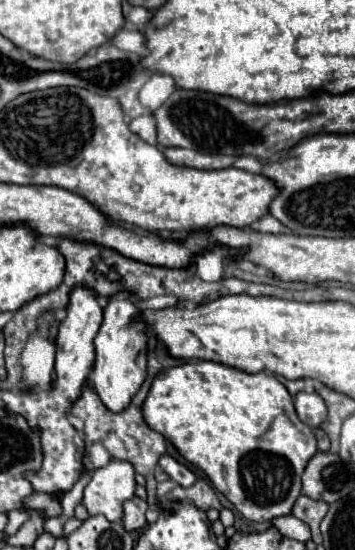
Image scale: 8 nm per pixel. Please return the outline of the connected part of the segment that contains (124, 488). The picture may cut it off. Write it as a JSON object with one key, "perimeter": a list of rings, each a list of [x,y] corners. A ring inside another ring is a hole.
{"perimeter":[[[111,459],[109,465],[95,469],[85,487],[83,505],[89,515],[103,515],[107,521],[123,517],[123,503],[135,495],[135,469],[127,461]]]}

